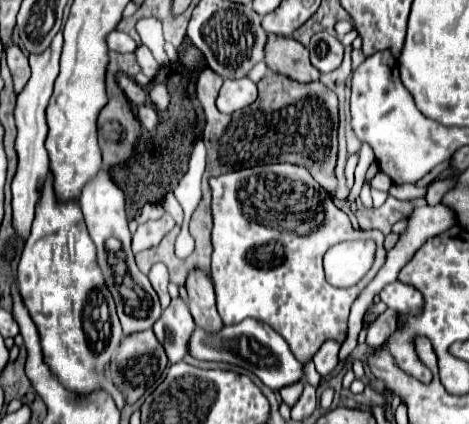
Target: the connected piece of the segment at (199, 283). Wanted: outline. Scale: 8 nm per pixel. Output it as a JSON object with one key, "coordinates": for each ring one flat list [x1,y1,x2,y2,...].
{"coordinates":[[192,269,186,277,186,291,188,291,188,307,198,327,206,331,214,331,222,327,222,319,214,307,214,287,206,271]]}

